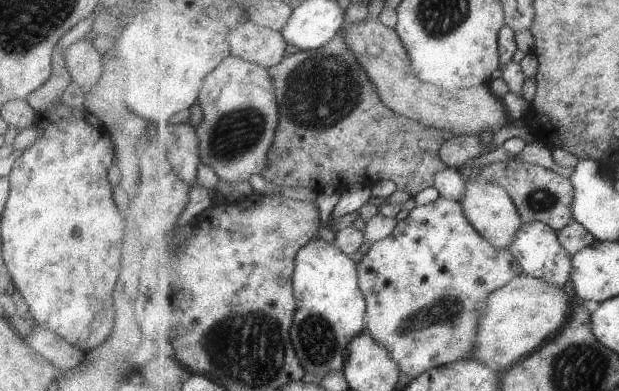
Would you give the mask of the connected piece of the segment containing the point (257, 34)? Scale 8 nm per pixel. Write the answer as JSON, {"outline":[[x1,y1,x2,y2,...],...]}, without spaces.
{"outline":[[250,20,232,30,228,44,232,55,260,64,264,68,270,69,287,56,287,42,280,31]]}

